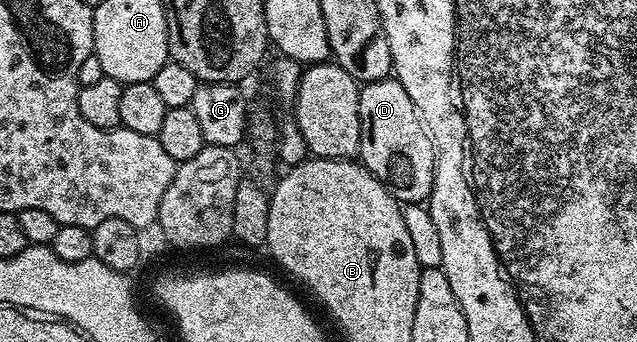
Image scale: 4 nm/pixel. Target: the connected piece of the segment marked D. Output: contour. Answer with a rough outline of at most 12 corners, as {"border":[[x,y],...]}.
{"border":[[363,85],[359,159],[401,205],[432,194],[436,148],[406,86]]}

